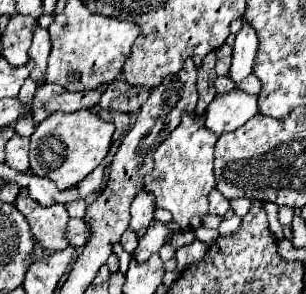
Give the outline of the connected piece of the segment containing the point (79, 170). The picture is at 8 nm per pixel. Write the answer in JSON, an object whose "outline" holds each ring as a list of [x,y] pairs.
{"outline":[[[81,109],[75,113],[53,113],[35,127],[31,135],[29,161],[31,171],[39,177],[51,179],[59,189],[75,187],[83,181],[107,155],[115,127],[99,119],[95,113]]]}

